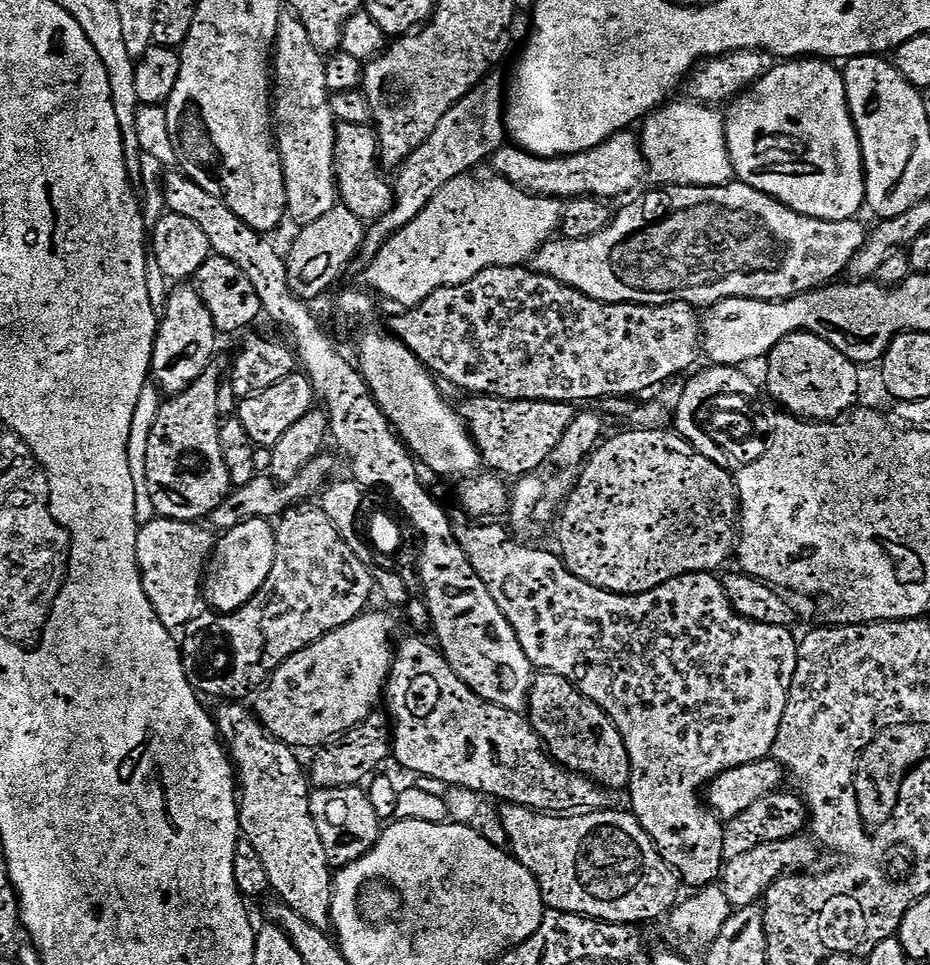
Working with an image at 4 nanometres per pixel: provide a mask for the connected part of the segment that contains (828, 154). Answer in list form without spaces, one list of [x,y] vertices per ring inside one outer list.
[[[792,58],[787,62],[780,62],[777,66],[769,67],[768,71],[752,85],[745,88],[739,96],[735,97],[727,105],[728,112],[723,113],[724,129],[726,130],[726,142],[732,159],[732,171],[735,179],[741,184],[750,186],[767,196],[773,196],[778,202],[790,206],[798,214],[806,214],[810,218],[822,218],[823,220],[851,220],[859,217],[860,207],[865,207],[864,199],[864,159],[860,149],[860,139],[856,133],[856,127],[852,121],[852,115],[848,109],[846,98],[846,86],[844,85],[843,71],[835,63],[823,58]]]

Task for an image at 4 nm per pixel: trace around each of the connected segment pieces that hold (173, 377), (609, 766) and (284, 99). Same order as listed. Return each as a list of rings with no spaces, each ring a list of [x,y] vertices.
[[[180,282],[175,285],[176,288],[168,296],[168,301],[164,304],[164,312],[159,317],[156,325],[156,340],[152,343],[152,367],[150,369],[151,379],[156,380],[156,384],[164,394],[175,394],[182,389],[188,388],[193,381],[207,369],[212,363],[212,355],[216,352],[216,339],[218,333],[214,322],[210,318],[210,310],[206,310],[206,302],[202,302],[200,292],[195,283]]]
[[[541,671],[528,691],[527,719],[540,735],[549,756],[570,772],[593,780],[605,790],[627,789],[630,758],[622,734],[612,719],[594,701],[586,698],[574,685],[553,672]]]
[[[294,14],[281,15],[276,24],[274,67],[270,76],[274,87],[270,103],[274,117],[274,139],[280,152],[284,175],[286,209],[296,226],[318,222],[338,204],[336,190],[336,126],[328,101],[325,61],[310,42],[300,19]]]

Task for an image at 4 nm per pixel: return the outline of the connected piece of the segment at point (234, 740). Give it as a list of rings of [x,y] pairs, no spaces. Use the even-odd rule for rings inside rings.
[[[224,702],[220,709],[215,709],[214,721],[216,730],[220,733],[220,739],[234,765],[234,771],[238,781],[238,805],[240,807],[240,830],[243,839],[250,842],[250,846],[254,846],[254,850],[258,850],[258,858],[262,858],[262,866],[266,866],[266,878],[268,879],[268,887],[274,893],[277,892],[279,899],[287,904],[290,910],[294,910],[298,914],[302,914],[302,918],[306,918],[306,922],[310,922],[314,926],[327,929],[330,924],[332,914],[332,882],[334,879],[333,865],[329,864],[326,858],[326,850],[322,850],[322,838],[318,838],[318,830],[314,830],[314,818],[310,814],[310,780],[304,777],[304,768],[300,765],[300,760],[295,751],[289,748],[280,740],[276,740],[271,734],[260,724],[255,715],[247,707],[244,708],[240,702]]]

